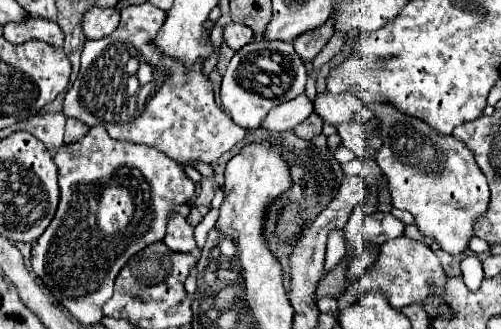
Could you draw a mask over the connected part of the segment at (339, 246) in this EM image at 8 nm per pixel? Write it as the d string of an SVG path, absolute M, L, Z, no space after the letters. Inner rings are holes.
M334 231L332 237L328 237L328 251L326 251L326 263L324 263L324 273L320 277L320 281L324 279L324 275L328 275L338 263L340 259L346 255L346 243L342 237L342 231Z

